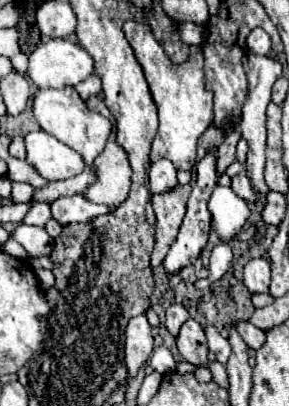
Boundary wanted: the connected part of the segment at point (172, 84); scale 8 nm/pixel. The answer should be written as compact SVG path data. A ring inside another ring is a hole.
M126 19L124 33L138 57L138 63L144 69L152 99L154 99L154 103L158 107L158 115L160 115L160 127L158 127L158 133L152 143L150 159L158 161L158 159L166 157L176 165L176 169L190 171L196 161L196 141L210 127L212 117L214 117L212 95L210 95L210 91L206 91L202 49L198 49L194 55L190 55L188 61L174 65L174 63L170 63L166 51L162 51L162 45L154 39L154 35L146 23L136 21L136 19Z

